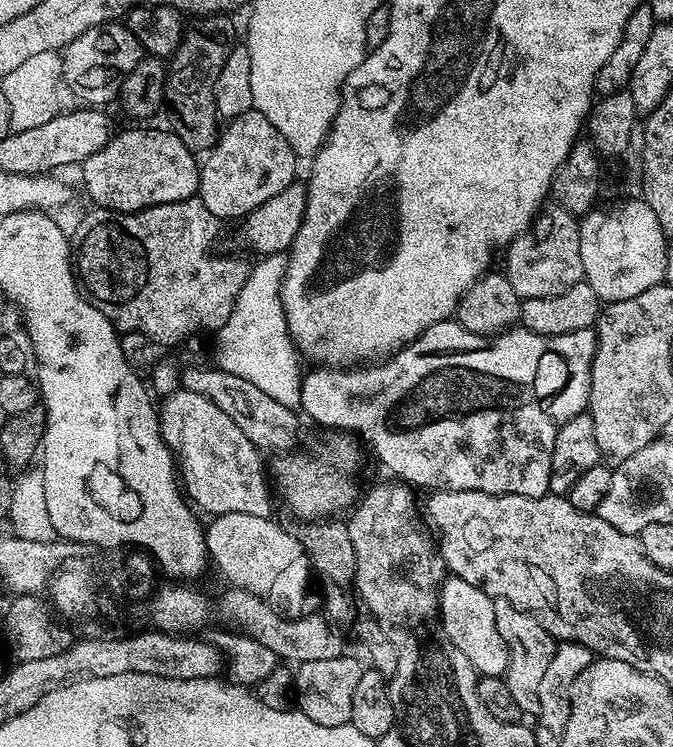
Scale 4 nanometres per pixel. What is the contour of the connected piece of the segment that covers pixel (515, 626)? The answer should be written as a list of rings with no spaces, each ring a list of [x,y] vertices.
[[[496,600],[496,625],[502,638],[508,643],[508,670],[506,679],[510,686],[510,694],[514,694],[514,702],[518,702],[521,713],[539,713],[538,685],[542,683],[542,674],[546,674],[546,666],[550,666],[550,658],[556,653],[557,641],[537,617],[521,612],[504,600]]]

